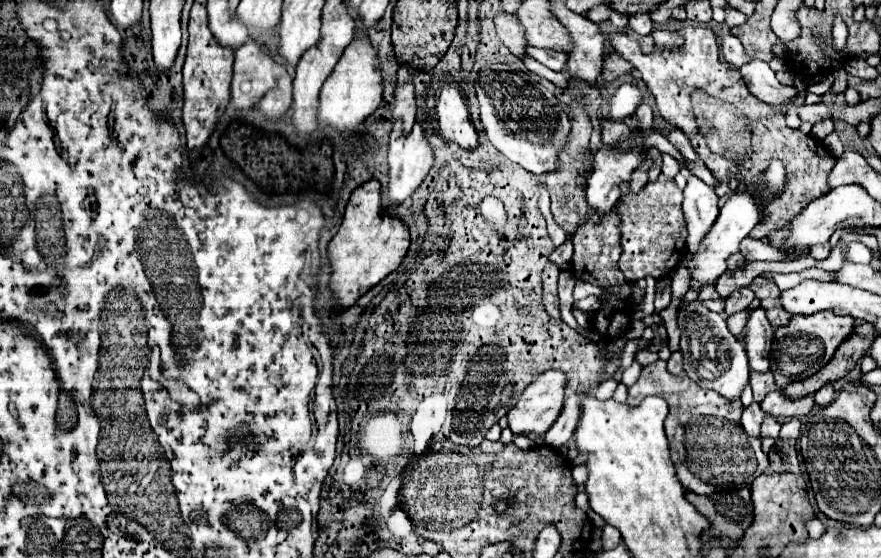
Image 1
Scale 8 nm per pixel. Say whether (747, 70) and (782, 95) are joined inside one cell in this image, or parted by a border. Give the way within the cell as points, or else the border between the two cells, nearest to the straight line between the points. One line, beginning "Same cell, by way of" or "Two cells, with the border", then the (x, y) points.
Same cell, by way of (770, 90)

